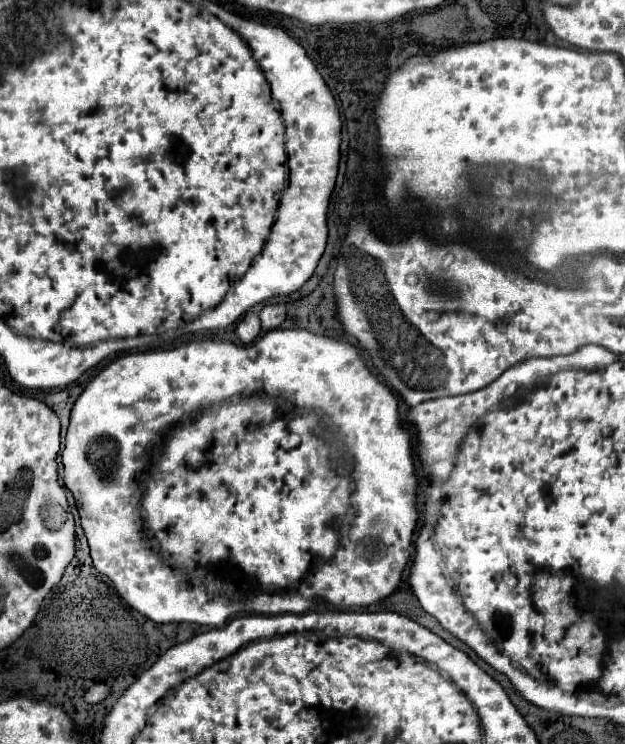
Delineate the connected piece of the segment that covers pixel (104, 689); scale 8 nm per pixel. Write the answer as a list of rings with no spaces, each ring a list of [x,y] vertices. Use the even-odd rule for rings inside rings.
[[[95,683],[95,685],[85,693],[85,701],[87,701],[87,703],[101,703],[105,697],[109,697],[109,693],[111,693],[109,685],[105,685],[105,683]]]

